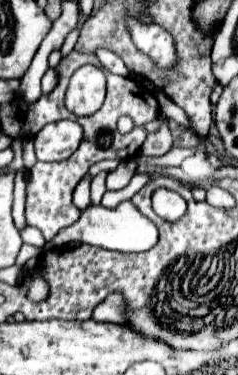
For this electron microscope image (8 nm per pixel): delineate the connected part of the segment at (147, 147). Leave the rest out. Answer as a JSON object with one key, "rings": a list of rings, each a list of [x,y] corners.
{"rings":[[[163,123],[157,133],[145,137],[139,155],[145,155],[145,157],[161,157],[161,155],[165,155],[171,147],[173,147],[173,137],[171,137],[171,133],[169,133],[169,125]]]}

